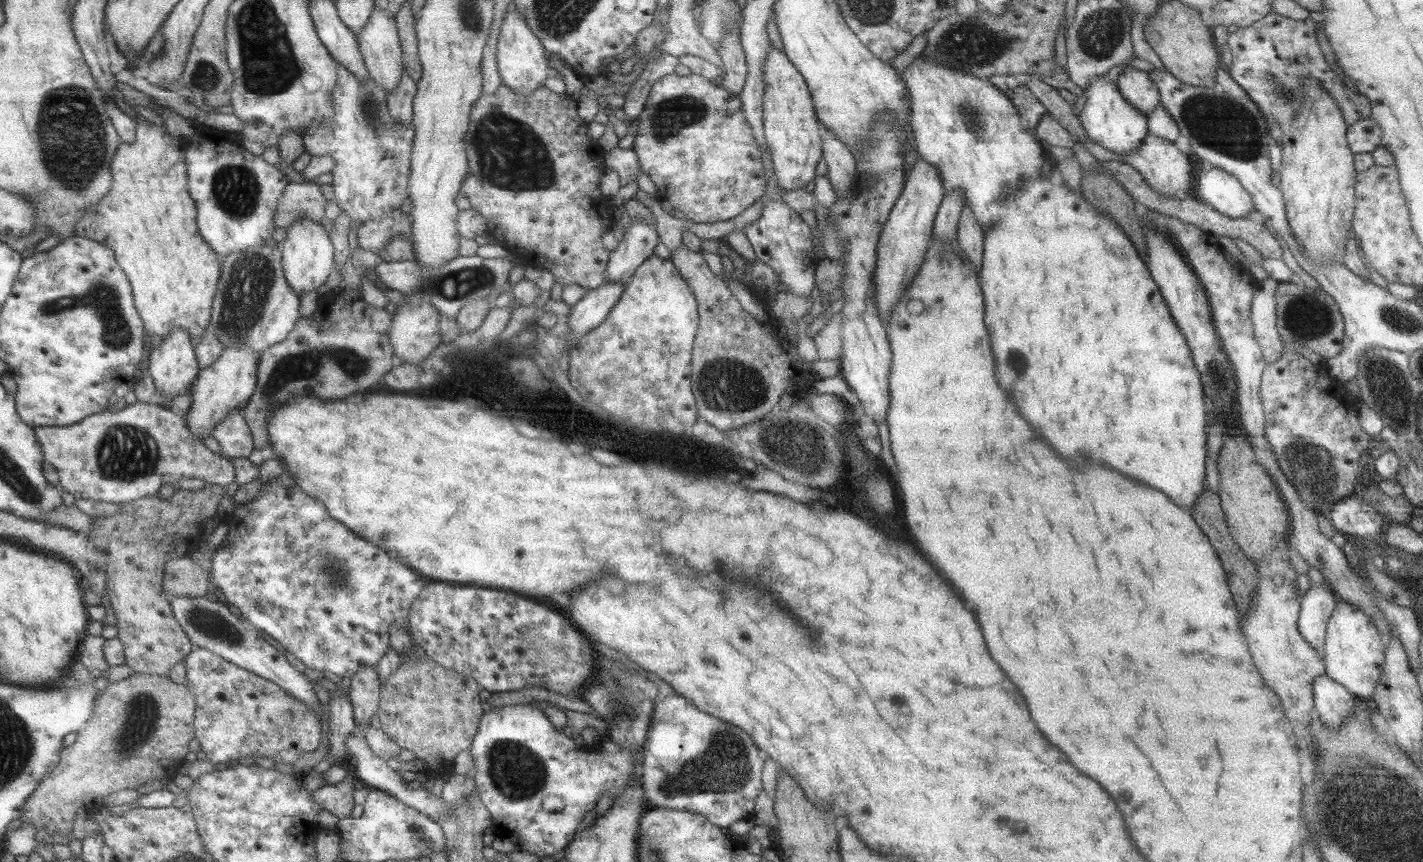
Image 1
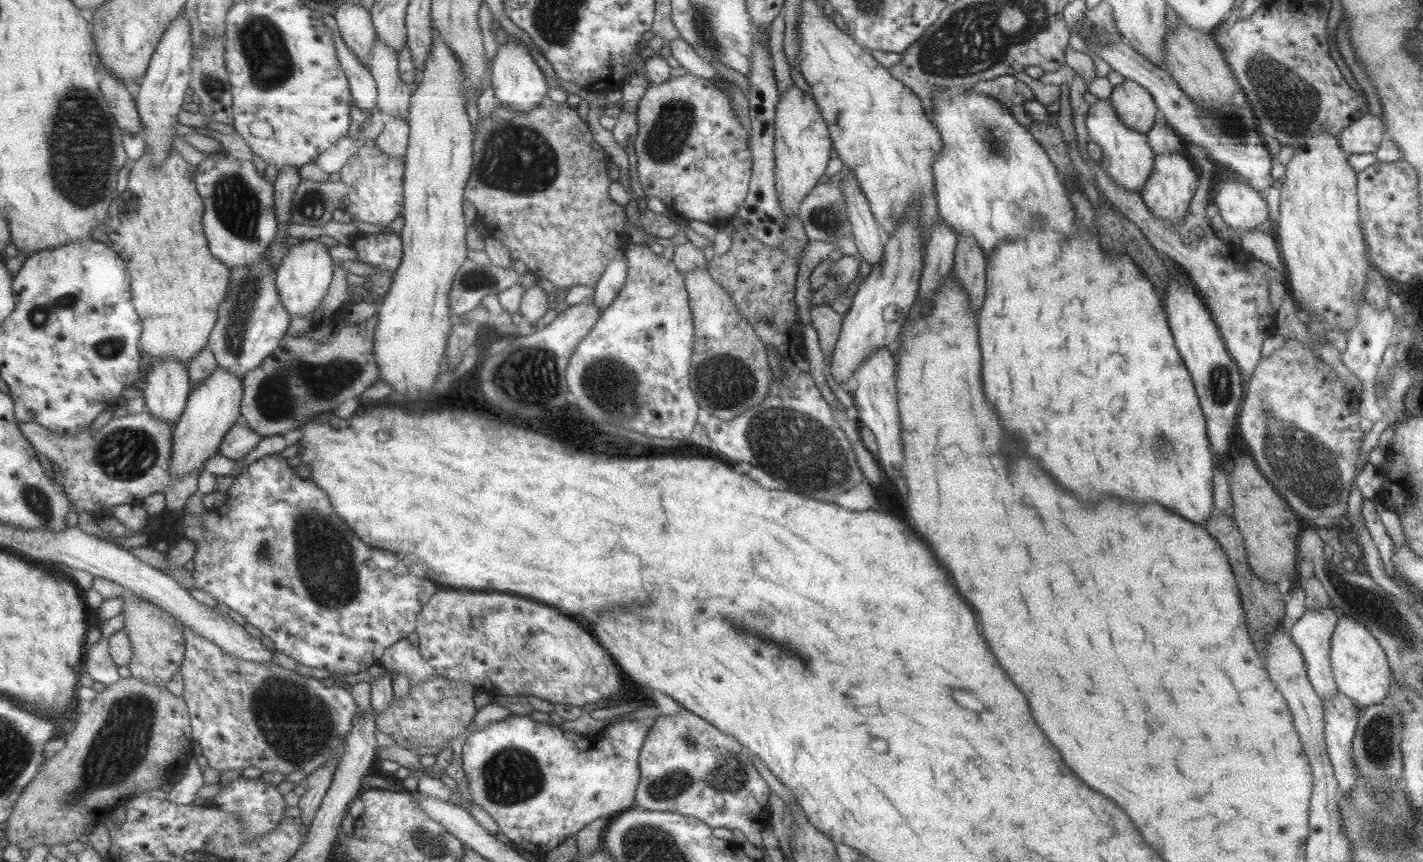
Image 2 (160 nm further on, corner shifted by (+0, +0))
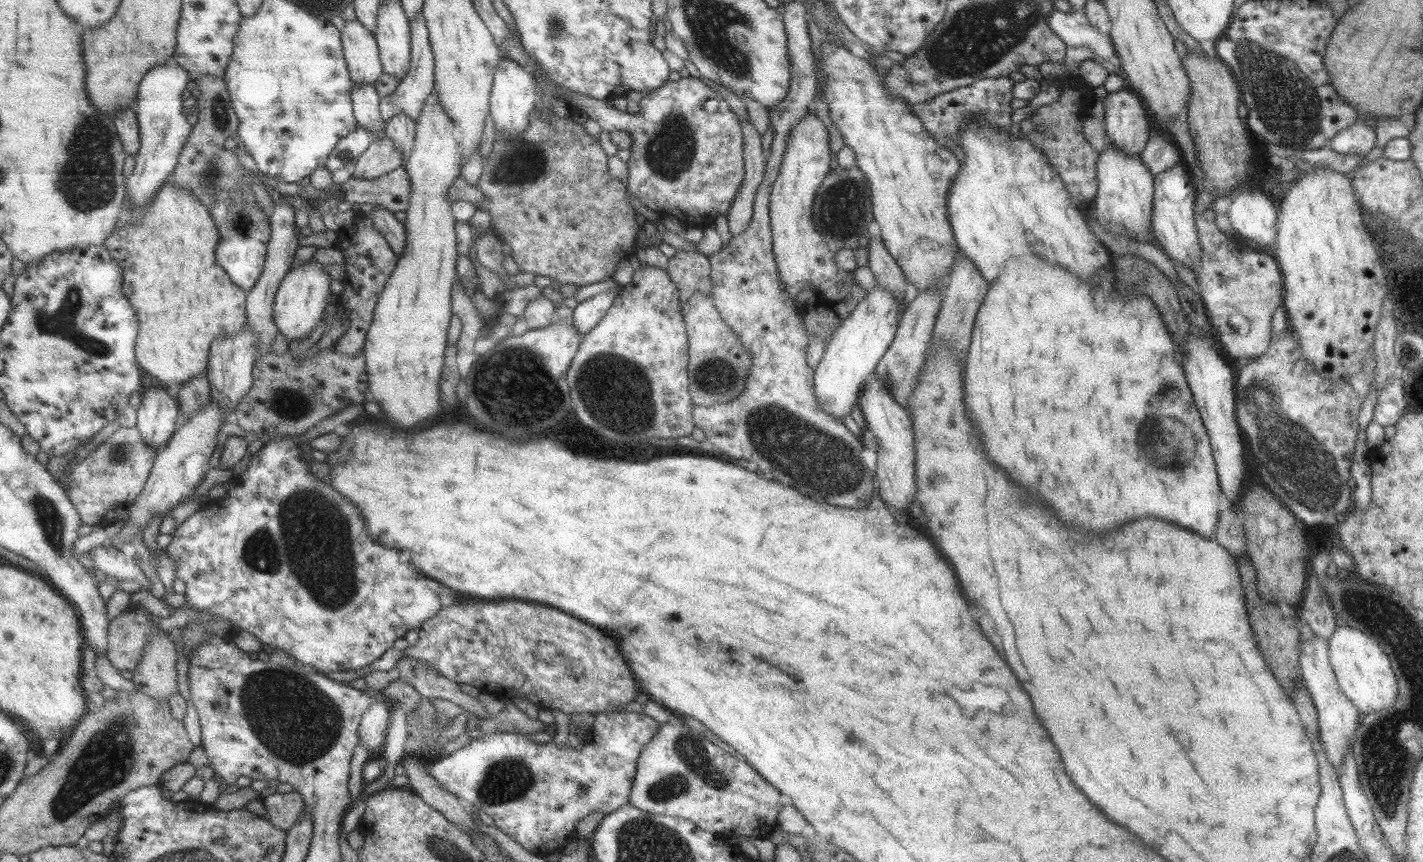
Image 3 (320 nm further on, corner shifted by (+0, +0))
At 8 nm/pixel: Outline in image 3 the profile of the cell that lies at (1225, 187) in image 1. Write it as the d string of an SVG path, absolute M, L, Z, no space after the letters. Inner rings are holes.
M1238 192L1222 208L1231 226L1249 244L1263 252L1273 253L1276 247L1277 220L1275 206L1261 192Z

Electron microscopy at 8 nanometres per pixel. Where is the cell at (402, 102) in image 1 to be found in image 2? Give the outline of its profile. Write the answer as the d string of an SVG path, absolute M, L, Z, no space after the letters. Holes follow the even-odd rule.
M385 117L384 125L374 145L389 158L402 158L406 153L408 123L402 118Z

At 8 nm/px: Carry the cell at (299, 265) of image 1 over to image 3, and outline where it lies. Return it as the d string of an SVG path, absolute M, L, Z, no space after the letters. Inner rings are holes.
M309 260L287 271L277 287L272 306L272 315L278 332L287 342L303 340L318 325L327 306L329 293L329 275L321 269L321 264Z

